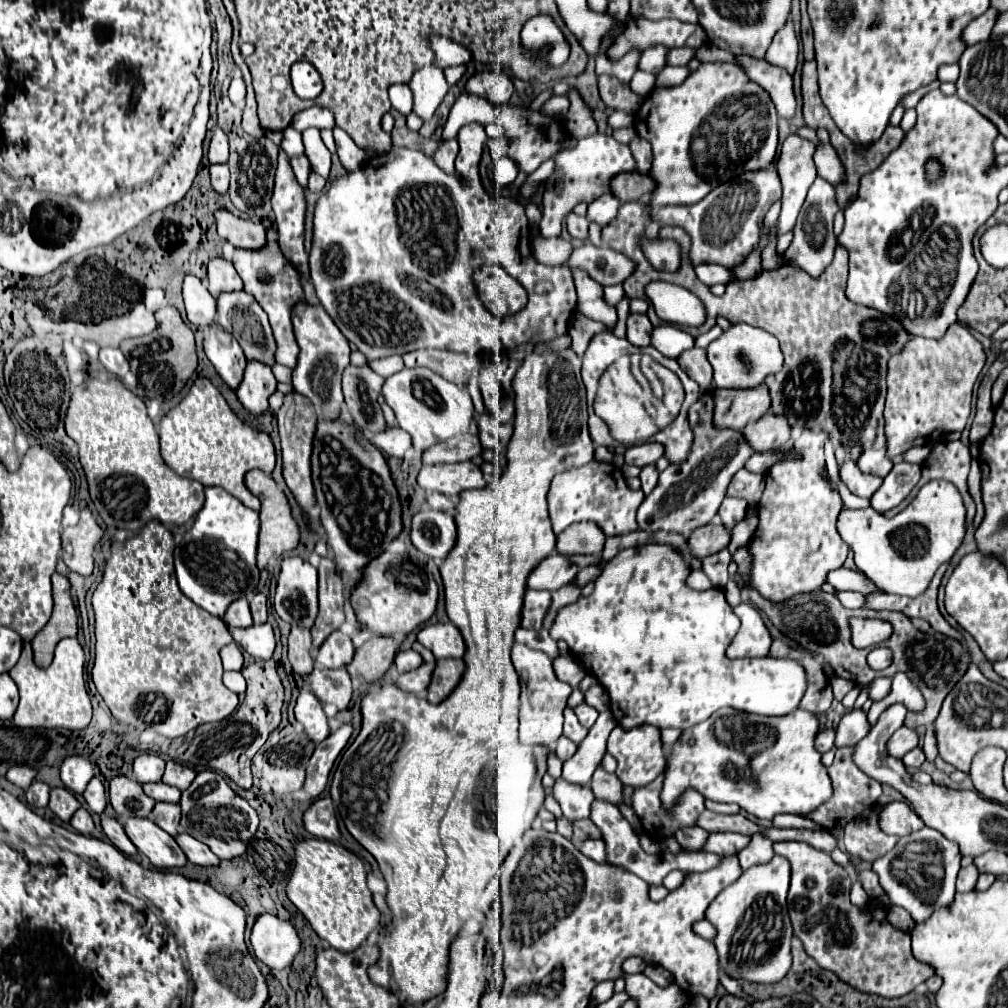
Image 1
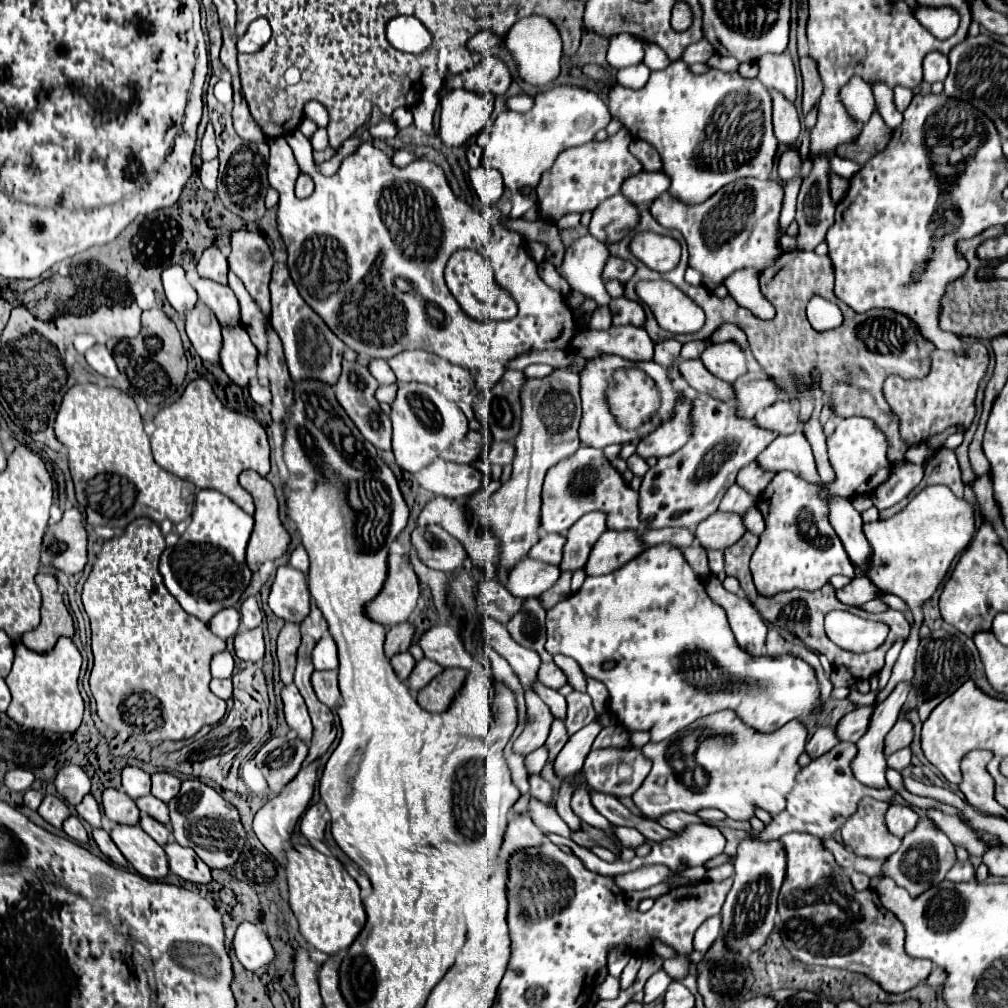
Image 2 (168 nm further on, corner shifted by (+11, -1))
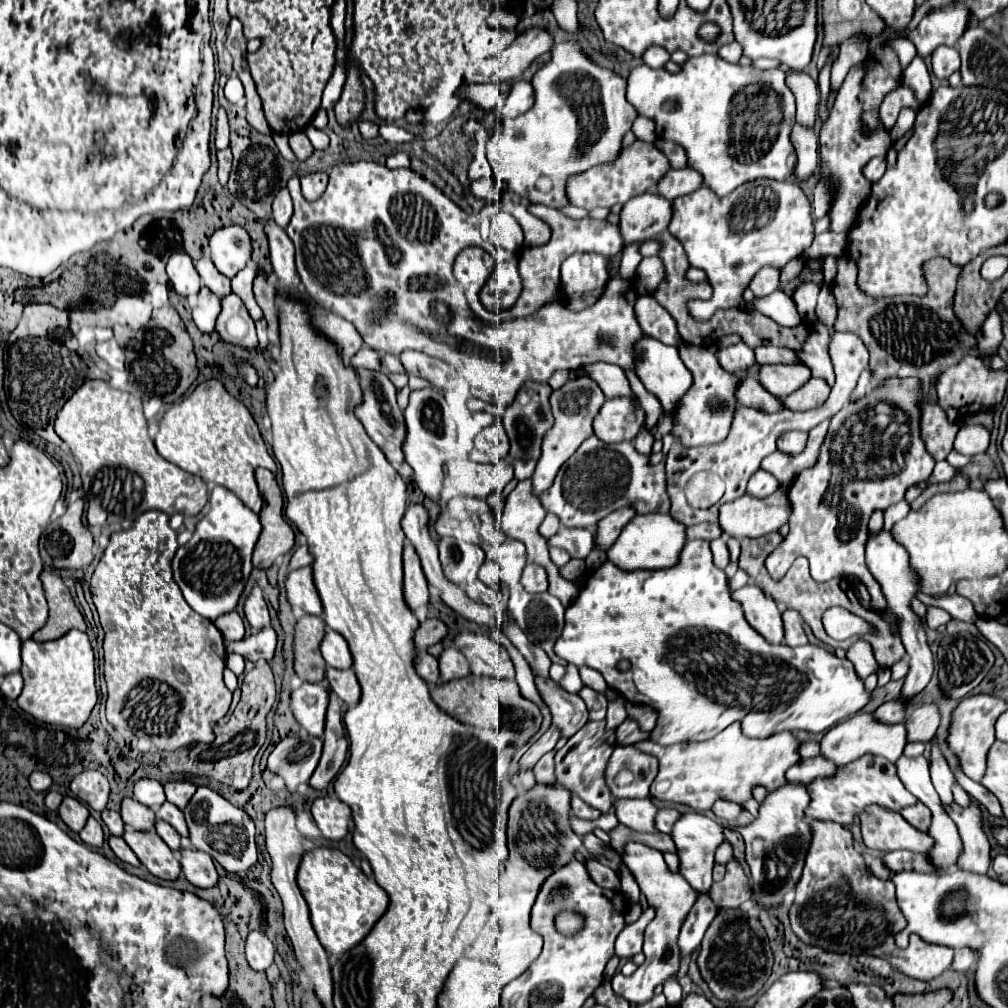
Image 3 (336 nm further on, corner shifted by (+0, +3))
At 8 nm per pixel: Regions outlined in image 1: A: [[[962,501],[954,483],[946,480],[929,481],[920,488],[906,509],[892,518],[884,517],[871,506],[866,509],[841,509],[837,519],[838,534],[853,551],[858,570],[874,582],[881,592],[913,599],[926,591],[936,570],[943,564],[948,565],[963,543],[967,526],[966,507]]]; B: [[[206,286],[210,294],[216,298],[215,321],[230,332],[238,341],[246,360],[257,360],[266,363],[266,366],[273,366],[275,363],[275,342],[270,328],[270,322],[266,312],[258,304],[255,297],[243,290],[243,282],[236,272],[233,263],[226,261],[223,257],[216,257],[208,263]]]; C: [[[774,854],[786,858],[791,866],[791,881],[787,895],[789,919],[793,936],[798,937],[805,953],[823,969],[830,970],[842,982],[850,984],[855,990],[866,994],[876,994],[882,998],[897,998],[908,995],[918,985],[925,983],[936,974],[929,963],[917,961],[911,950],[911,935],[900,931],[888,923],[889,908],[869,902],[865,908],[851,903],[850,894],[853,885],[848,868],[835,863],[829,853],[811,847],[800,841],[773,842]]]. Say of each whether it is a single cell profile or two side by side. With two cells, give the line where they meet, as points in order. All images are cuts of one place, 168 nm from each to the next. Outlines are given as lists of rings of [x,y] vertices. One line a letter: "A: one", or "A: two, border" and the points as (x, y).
A: one
B: two, border (242, 290), (223, 291), (215, 297)
C: one

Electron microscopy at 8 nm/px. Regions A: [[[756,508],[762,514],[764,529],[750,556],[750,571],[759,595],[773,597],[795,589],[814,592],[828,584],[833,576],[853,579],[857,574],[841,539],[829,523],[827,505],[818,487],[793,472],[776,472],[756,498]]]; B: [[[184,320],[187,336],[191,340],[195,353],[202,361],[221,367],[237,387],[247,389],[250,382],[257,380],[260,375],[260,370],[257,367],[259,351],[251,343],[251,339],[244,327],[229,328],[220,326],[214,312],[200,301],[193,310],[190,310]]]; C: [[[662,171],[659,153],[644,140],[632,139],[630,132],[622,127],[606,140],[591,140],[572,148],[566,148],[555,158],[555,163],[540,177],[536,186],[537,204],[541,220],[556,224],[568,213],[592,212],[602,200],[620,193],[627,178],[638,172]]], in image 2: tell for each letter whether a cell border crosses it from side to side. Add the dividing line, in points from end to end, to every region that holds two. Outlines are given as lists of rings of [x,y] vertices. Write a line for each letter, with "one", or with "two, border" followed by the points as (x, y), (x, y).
A: one
B: two, border (222, 327), (222, 347), (219, 354), (220, 366)
C: two, border (632, 139), (627, 146), (628, 151), (640, 163), (643, 170)

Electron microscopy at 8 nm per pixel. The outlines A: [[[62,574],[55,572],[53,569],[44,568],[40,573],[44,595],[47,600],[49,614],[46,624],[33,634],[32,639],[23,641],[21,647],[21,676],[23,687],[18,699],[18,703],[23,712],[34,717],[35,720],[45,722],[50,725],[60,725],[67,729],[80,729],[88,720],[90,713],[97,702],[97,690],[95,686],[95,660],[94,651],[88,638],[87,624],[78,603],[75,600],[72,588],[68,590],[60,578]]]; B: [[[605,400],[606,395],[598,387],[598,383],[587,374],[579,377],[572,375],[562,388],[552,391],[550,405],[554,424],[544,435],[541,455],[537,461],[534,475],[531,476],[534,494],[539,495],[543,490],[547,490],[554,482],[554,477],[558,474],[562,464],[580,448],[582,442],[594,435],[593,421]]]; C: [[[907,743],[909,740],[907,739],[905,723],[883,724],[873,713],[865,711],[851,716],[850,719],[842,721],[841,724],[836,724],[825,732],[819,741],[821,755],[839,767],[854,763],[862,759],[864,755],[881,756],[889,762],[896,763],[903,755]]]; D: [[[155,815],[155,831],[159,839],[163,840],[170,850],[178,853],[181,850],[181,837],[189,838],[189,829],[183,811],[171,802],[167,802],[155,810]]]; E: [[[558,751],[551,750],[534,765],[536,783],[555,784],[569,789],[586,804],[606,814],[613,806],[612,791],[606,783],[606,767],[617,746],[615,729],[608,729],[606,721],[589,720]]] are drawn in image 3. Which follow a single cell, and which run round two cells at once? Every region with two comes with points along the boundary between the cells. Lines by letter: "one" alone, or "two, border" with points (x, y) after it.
A: two, border (85, 633), (73, 628), (60, 637), (47, 641), (41, 642), (32, 639)
B: one
C: one
D: two, border (156, 819), (163, 819), (169, 823), (180, 837)
E: two, border (556, 751), (554, 755), (555, 782)

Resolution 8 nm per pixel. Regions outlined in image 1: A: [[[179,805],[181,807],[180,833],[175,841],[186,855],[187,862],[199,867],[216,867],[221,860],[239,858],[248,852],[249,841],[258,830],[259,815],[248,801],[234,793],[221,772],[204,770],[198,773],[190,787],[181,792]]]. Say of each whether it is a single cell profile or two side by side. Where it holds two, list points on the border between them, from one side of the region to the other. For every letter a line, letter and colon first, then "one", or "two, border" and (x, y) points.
A: two, border (180, 831), (187, 832), (202, 842), (221, 859)

